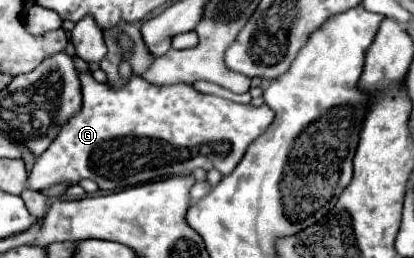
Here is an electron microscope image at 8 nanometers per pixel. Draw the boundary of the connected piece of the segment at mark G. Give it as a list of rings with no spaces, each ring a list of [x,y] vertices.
[[[79,72],[81,90],[83,90],[83,108],[81,112],[63,126],[55,142],[41,154],[29,174],[29,188],[43,190],[55,182],[77,184],[81,178],[97,182],[101,190],[129,188],[145,182],[165,180],[171,176],[187,176],[197,168],[219,170],[223,176],[231,174],[235,166],[247,152],[247,146],[263,134],[263,130],[273,122],[273,110],[269,106],[251,106],[223,100],[219,96],[205,96],[193,86],[153,86],[143,78],[129,76],[129,84],[121,90],[113,90],[105,84],[99,84],[91,72]]]

